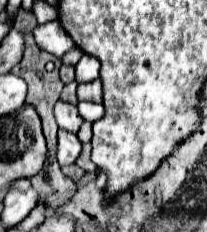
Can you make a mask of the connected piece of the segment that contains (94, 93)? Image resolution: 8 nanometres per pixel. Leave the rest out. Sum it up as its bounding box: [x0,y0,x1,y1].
[77,80,103,104]

